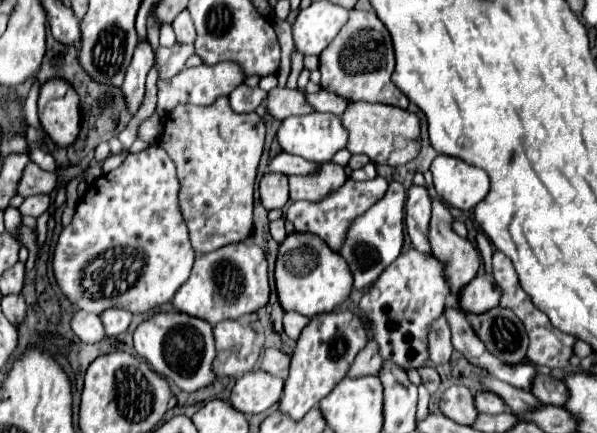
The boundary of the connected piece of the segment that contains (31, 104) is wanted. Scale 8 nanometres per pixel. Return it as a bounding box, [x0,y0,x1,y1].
[24,76,41,128]

